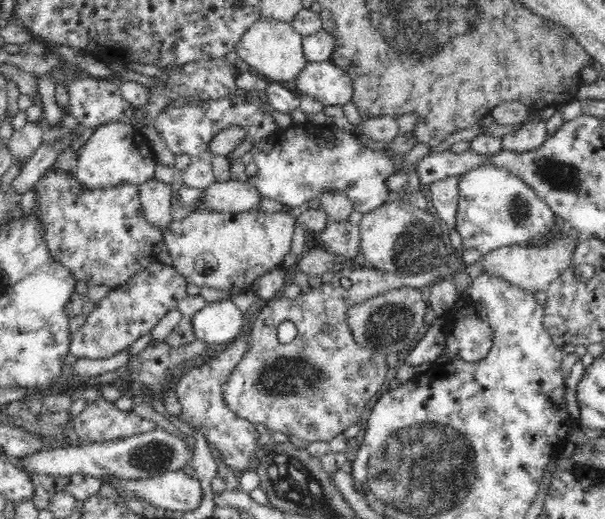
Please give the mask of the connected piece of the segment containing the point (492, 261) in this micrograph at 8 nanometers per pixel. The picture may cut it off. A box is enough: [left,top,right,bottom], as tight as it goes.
[481,225,578,292]

